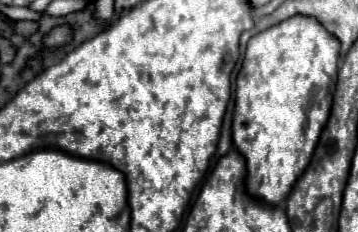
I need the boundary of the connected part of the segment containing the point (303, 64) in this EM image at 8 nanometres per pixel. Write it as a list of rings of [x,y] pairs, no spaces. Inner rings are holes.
[[[291,17],[275,27],[269,27],[249,39],[241,71],[237,75],[235,109],[233,109],[233,147],[245,159],[247,165],[247,193],[253,199],[267,203],[269,207],[285,201],[291,193],[291,185],[299,179],[303,169],[307,169],[317,139],[327,123],[331,111],[331,99],[337,81],[337,61],[339,61],[339,41],[331,37],[323,25],[313,17]]]

